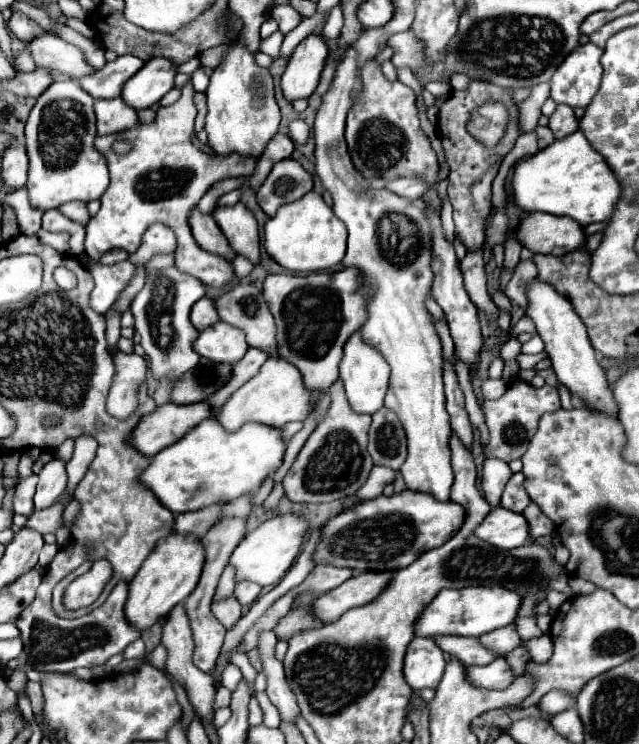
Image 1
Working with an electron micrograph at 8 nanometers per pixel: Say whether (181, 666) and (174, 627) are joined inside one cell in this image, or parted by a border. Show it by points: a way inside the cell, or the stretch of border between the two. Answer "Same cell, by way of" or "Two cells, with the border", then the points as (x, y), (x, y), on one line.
Same cell, by way of (176, 643)

